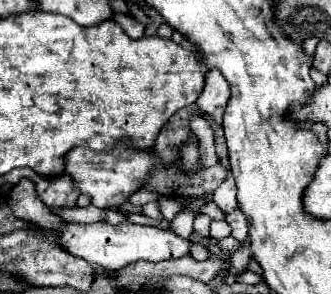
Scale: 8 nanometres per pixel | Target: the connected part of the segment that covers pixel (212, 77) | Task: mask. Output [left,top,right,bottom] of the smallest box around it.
[197,69,229,123]

